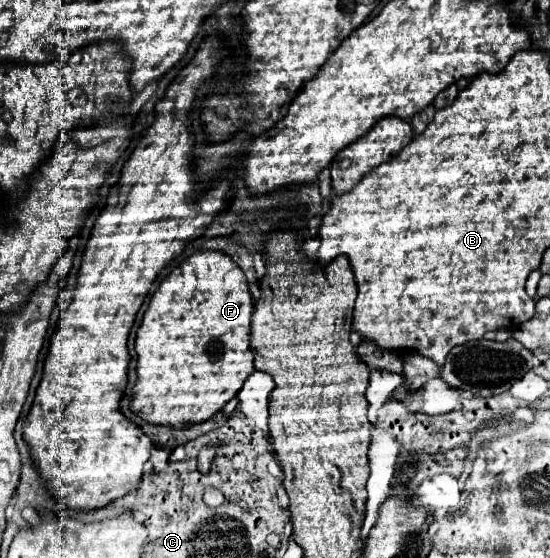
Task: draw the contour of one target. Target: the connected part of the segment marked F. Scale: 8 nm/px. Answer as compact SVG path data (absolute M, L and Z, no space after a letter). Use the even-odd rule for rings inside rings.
M197 251L195 255L191 255L189 259L185 259L179 267L175 267L159 285L159 289L155 291L155 295L149 301L149 307L143 315L143 321L137 329L137 339L135 339L135 351L137 351L137 381L133 387L133 395L131 395L131 411L137 413L143 421L151 423L151 425L165 425L165 427L185 427L185 425L195 425L195 423L203 423L207 419L211 419L217 411L221 411L221 407L225 403L229 403L237 391L241 389L243 381L255 371L253 367L253 353L251 353L251 313L253 313L253 299L249 295L249 283L243 275L243 271L237 267L237 263L227 257L225 253L219 251Z

